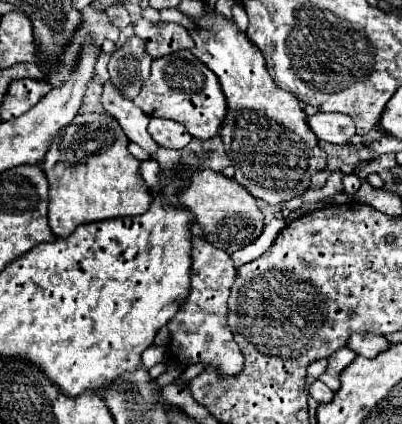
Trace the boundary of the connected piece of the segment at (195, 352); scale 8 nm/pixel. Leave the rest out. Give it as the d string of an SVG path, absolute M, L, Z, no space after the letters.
M193 237L191 259L193 265L191 265L189 295L179 303L177 315L167 323L171 331L171 345L179 349L179 351L171 351L171 355L185 367L203 363L205 367L217 367L215 371L221 377L235 377L239 375L239 371L243 371L243 355L225 319L229 313L227 297L235 279L233 259L225 251L215 249L211 243L199 237Z

